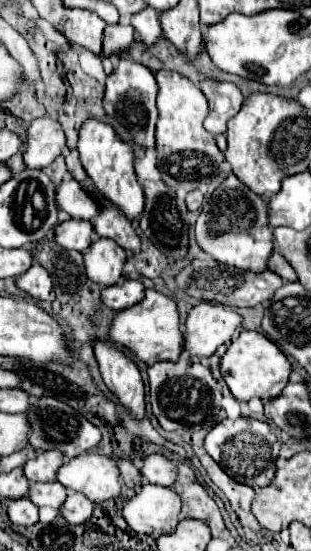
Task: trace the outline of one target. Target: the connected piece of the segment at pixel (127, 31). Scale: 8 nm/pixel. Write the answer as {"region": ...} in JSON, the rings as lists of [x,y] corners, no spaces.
{"region":[[[123,24],[107,26],[105,38],[103,38],[103,54],[105,54],[105,58],[117,56],[117,54],[129,50],[129,46],[133,42],[135,42],[135,30],[131,26],[123,26]]]}

